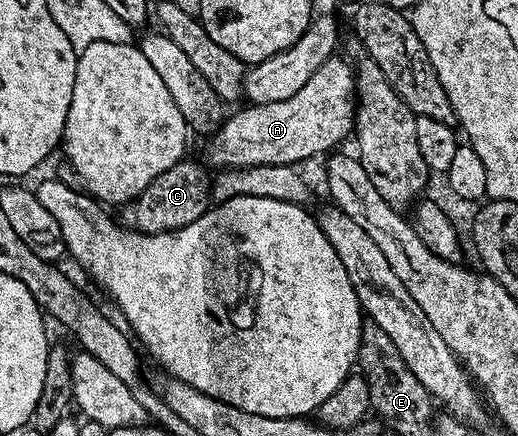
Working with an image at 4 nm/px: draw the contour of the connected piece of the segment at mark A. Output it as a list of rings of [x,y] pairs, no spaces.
[[[333,57],[318,68],[294,97],[286,97],[286,101],[244,105],[241,111],[233,115],[231,112],[220,124],[219,131],[207,140],[207,162],[216,169],[300,165],[303,159],[323,156],[339,148],[336,146],[353,134],[355,122],[356,73],[353,64],[347,58]]]

